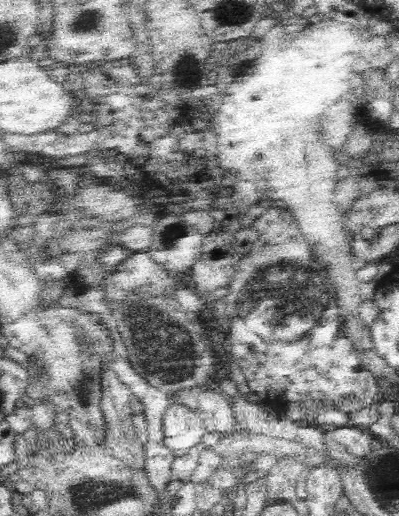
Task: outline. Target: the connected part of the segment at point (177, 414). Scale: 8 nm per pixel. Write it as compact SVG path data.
M180 400L172 401L163 414L164 445L175 457L186 456L192 448L200 447L211 430L202 420L202 415L197 409L186 408Z

